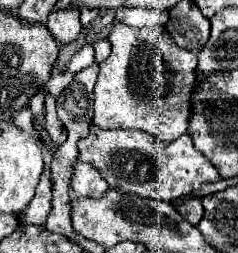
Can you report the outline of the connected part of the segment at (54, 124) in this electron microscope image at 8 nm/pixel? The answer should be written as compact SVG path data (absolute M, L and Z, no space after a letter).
M49 97L47 103L45 103L45 117L47 117L47 133L49 133L49 137L51 137L57 145L63 145L65 139L67 139L67 131L65 131L63 123L61 123L59 117L57 117L55 99L53 99L53 97Z

